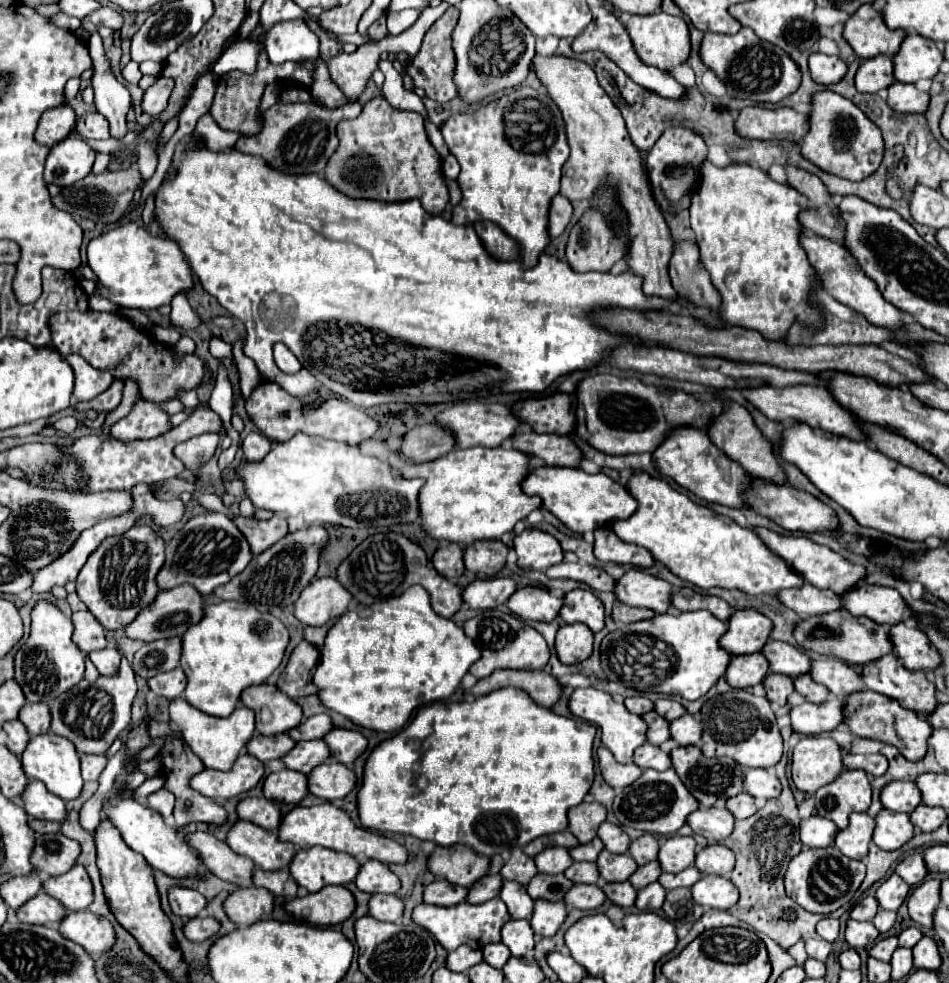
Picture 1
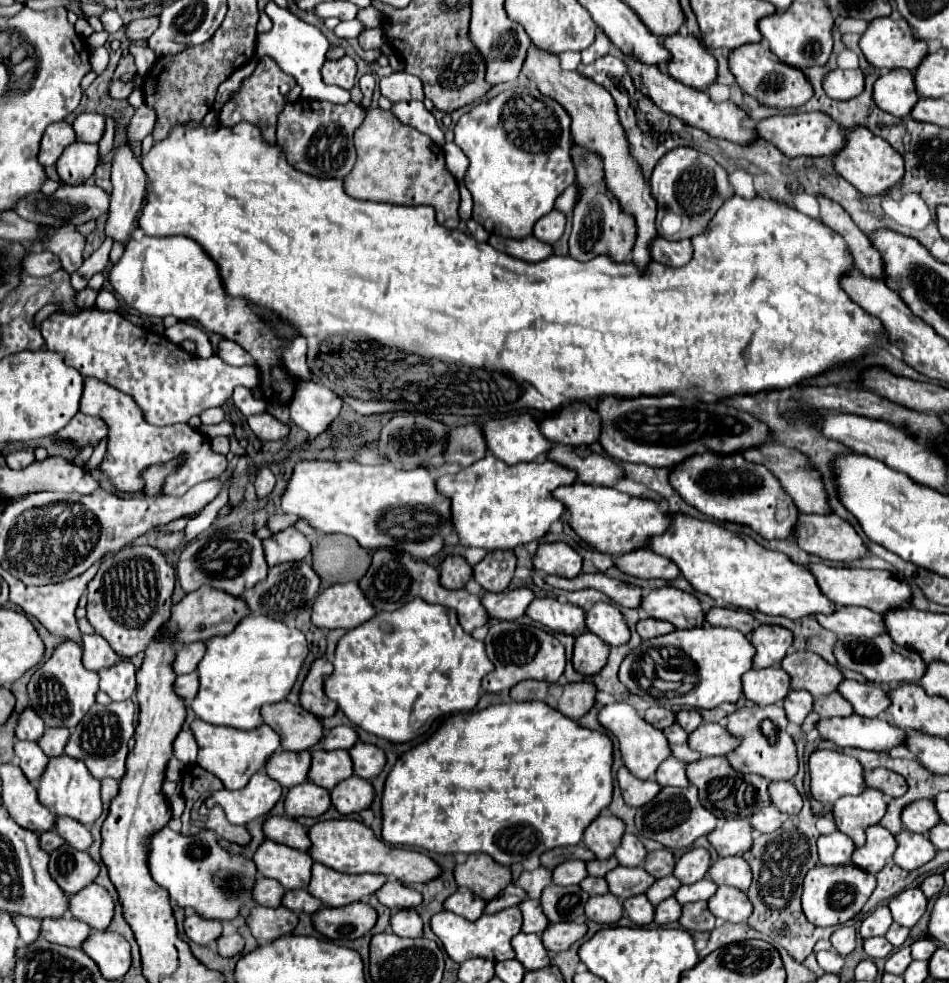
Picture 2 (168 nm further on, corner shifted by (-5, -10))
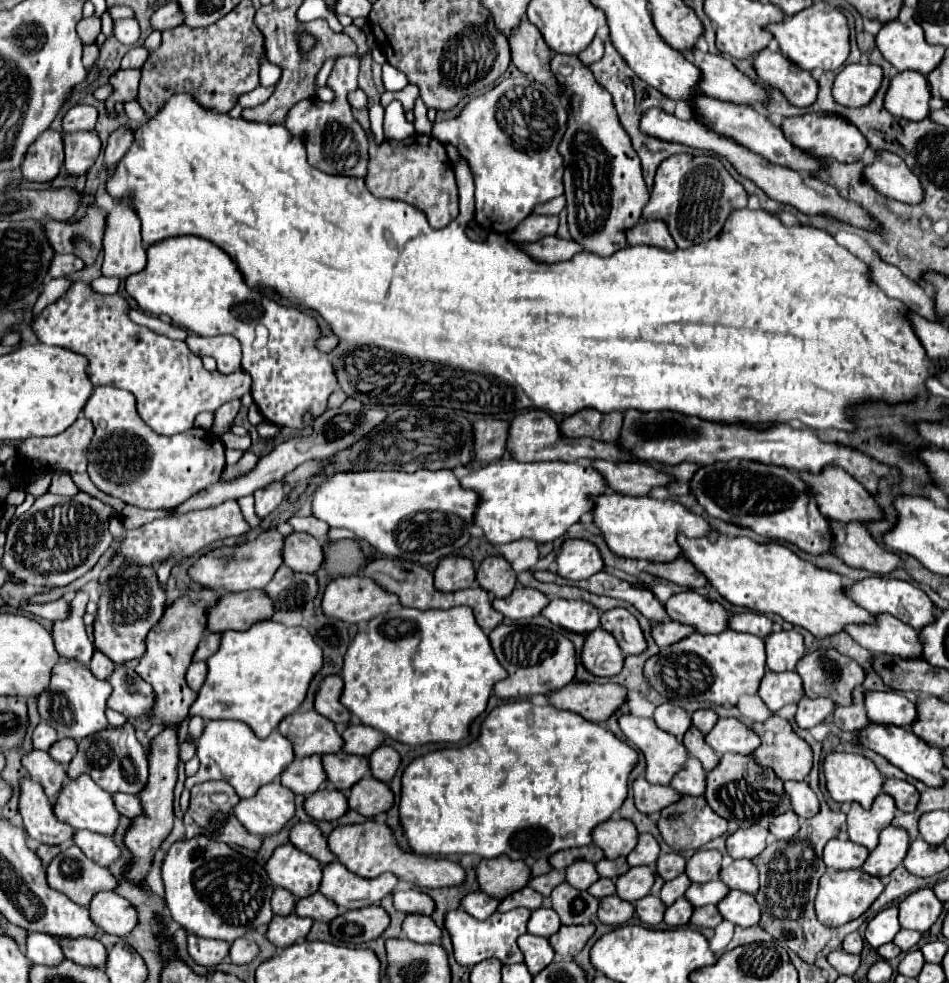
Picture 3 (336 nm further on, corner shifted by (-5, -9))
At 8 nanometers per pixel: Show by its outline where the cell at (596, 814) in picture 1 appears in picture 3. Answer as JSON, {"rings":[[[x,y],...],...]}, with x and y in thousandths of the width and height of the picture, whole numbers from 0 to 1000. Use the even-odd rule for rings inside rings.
{"rings":[[[644,832],[625,842],[625,859],[631,861],[640,873],[661,871],[671,859],[671,844],[665,834]]]}

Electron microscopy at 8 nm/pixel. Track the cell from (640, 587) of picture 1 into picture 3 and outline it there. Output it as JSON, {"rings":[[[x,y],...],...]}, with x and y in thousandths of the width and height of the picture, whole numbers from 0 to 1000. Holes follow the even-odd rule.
{"rings":[[[730,600],[709,604],[701,612],[701,621],[707,631],[720,633],[739,645],[756,645],[766,639],[768,625],[764,619]]]}

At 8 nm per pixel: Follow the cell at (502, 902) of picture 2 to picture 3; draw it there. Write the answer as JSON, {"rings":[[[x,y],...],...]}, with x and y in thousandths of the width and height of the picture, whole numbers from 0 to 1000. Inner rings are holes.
{"rings":[[[554,901],[551,905],[547,905],[543,909],[534,911],[532,916],[528,916],[528,920],[526,920],[524,926],[526,928],[536,928],[536,926],[547,923],[564,926],[564,924],[570,922],[570,914],[572,911],[568,911],[568,907],[564,907],[562,903]]]}

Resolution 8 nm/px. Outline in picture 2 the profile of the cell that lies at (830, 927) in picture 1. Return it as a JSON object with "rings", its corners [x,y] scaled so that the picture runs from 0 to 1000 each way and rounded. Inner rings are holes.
{"rings":[[[886,941],[878,951],[876,951],[876,959],[878,959],[878,965],[884,969],[884,972],[895,972],[899,965],[901,965],[901,945],[899,943],[893,943],[893,941]]]}

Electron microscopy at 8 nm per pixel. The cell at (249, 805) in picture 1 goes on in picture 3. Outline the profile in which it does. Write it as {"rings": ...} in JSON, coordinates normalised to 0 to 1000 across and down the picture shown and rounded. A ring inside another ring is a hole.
{"rings":[[[315,836],[305,844],[305,855],[311,863],[319,865],[321,869],[330,871],[332,875],[345,879],[351,877],[353,871],[345,863],[345,852],[330,836]]]}

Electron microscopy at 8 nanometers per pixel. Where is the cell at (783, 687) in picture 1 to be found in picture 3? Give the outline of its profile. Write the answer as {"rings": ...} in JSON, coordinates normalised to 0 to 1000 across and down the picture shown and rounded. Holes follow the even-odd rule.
{"rings":[[[846,710],[840,716],[840,726],[838,726],[838,734],[842,741],[857,741],[863,734],[867,734],[876,724],[878,724],[880,716],[871,710]]]}

